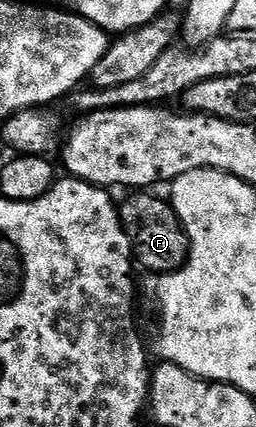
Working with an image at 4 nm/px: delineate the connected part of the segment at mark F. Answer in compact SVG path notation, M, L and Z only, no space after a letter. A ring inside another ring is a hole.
M132 192L128 199L119 203L118 209L124 224L124 230L132 242L132 256L137 263L140 262L152 273L152 276L162 274L173 274L174 271L184 267L188 261L188 234L180 222L180 217L176 215L176 209L172 206L167 197L159 198L156 192Z

